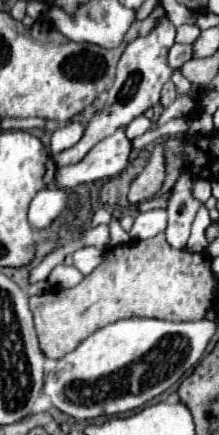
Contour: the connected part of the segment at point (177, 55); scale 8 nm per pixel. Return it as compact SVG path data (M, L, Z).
M174 43L170 53L168 53L168 65L172 69L182 67L188 59L192 59L192 45L182 45L182 43Z

